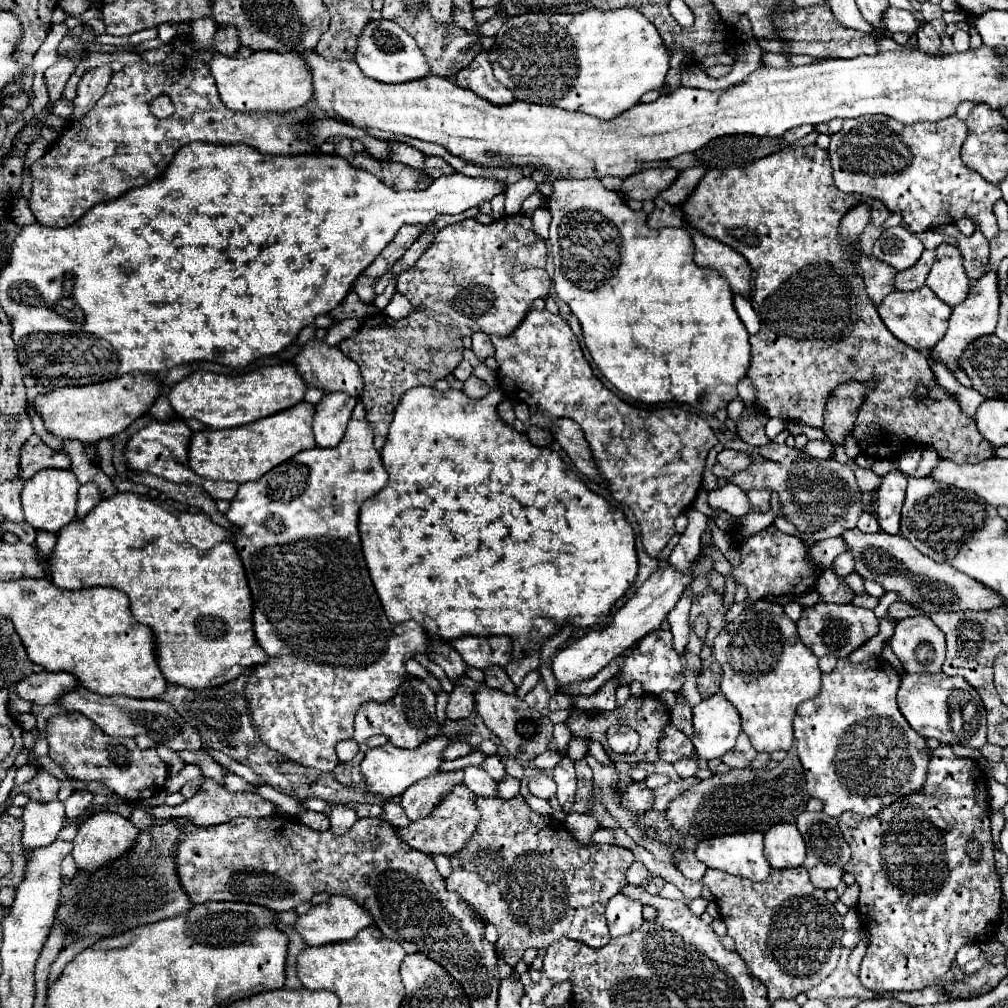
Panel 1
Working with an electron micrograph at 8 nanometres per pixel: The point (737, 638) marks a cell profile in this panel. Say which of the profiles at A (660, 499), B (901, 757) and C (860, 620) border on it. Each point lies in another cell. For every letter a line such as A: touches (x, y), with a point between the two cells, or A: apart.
A: apart
B: touches (801, 703)
C: touches (803, 642)

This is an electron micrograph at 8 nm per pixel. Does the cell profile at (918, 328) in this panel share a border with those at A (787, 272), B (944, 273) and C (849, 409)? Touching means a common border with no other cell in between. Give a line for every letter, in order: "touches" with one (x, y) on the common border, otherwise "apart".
A: touches (896, 336)
B: touches (938, 296)
C: apart

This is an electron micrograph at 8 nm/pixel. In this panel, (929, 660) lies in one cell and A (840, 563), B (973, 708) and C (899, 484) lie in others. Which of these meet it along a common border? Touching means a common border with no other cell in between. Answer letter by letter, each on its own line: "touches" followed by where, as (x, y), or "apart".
A: apart
B: touches (923, 672)
C: apart

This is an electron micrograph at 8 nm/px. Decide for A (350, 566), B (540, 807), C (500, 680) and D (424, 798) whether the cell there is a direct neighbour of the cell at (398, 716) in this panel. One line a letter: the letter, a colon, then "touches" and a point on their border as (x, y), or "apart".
A: touches (376, 701)
B: apart
C: apart
D: apart

